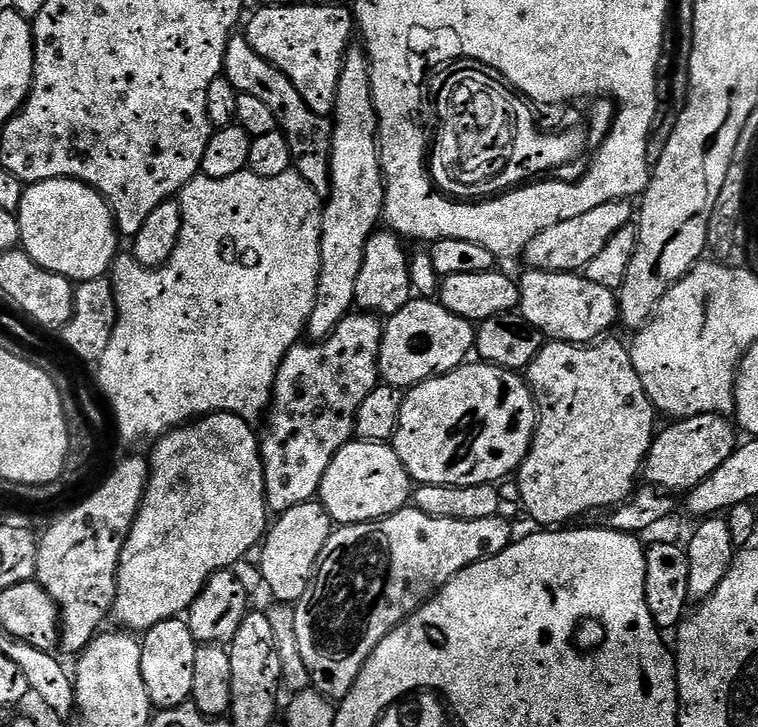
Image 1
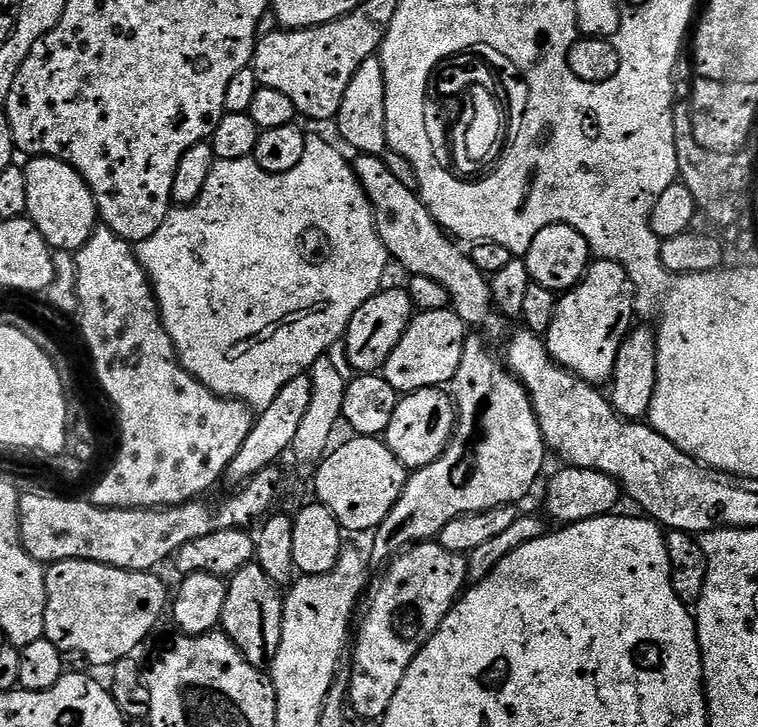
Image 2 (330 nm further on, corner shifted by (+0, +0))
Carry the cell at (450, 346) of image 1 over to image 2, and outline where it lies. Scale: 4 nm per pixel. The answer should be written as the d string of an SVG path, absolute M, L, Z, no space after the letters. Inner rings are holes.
M451 307L432 308L429 312L422 313L421 316L420 313L413 315L412 321L408 323L408 329L404 331L402 338L398 342L398 346L394 346L390 358L386 358L382 369L383 378L386 382L390 382L390 386L397 394L417 392L423 388L436 390L439 389L439 384L444 384L444 386L451 385L458 370L458 362L462 362L465 339L466 325Z

